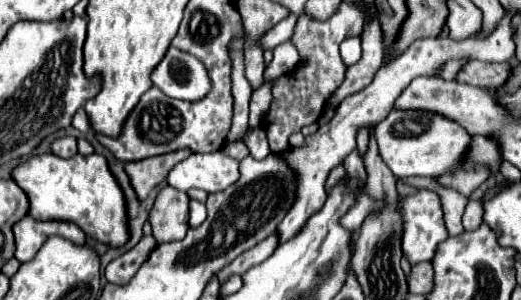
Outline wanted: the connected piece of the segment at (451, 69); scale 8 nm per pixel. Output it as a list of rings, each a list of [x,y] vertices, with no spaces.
[[[451,61],[451,63],[445,63],[445,67],[441,69],[441,79],[447,79],[447,81],[451,81],[451,79],[455,79],[455,75],[457,75],[457,71],[463,67],[463,63],[465,61]]]

